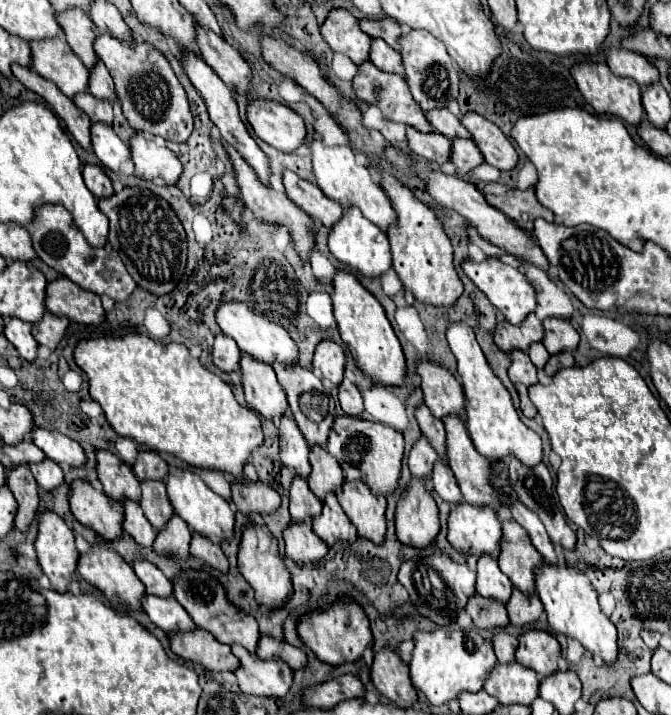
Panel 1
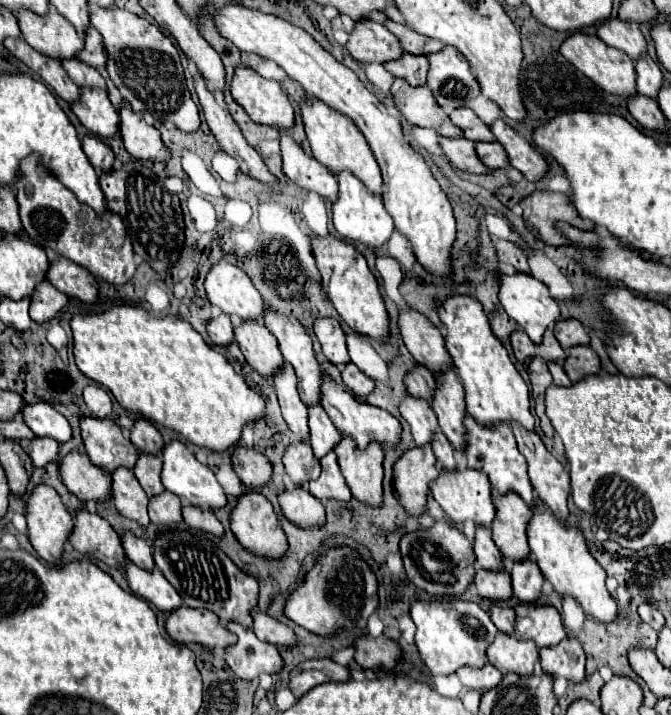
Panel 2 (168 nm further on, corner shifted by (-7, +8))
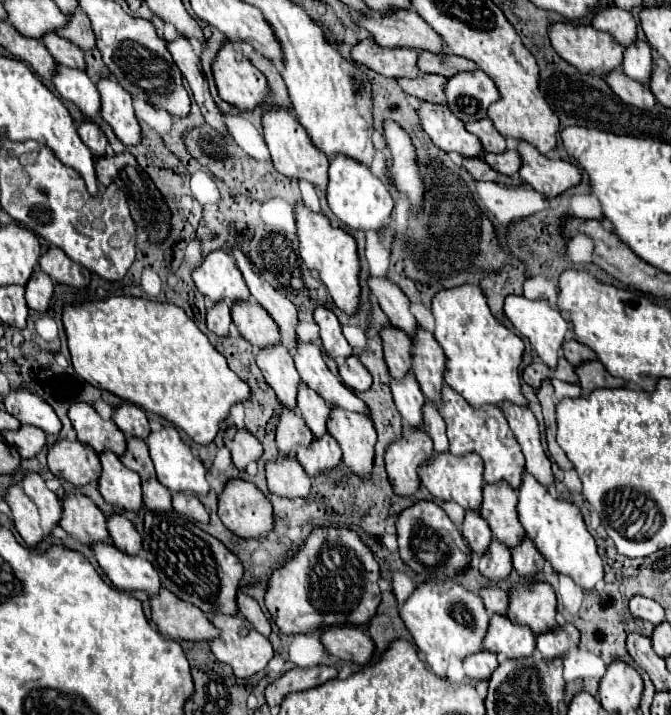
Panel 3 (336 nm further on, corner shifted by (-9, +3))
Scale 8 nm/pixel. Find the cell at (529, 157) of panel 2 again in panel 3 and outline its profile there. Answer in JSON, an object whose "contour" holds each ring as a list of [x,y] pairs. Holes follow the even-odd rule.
{"contour":[[[520,141],[518,153],[522,155],[520,177],[548,199],[566,193],[582,181],[582,173],[578,171],[578,167],[568,161],[548,159],[528,143]]]}

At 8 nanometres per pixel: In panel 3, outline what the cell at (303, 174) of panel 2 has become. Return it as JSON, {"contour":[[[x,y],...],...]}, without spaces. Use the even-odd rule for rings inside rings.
{"contour":[[[270,105],[264,113],[262,113],[262,135],[264,141],[270,149],[270,157],[274,167],[286,175],[286,177],[294,177],[294,179],[306,179],[312,185],[316,185],[318,189],[326,189],[326,173],[328,173],[328,157],[316,149],[316,145],[312,143],[312,139],[308,137],[306,129],[298,123],[298,119],[294,117],[292,107],[278,107],[278,105]]]}

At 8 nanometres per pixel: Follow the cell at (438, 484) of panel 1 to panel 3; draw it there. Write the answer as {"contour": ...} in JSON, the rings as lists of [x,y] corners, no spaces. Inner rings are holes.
{"contour":[[[426,401],[422,407],[422,429],[432,437],[436,453],[442,453],[448,449],[446,425],[444,425],[444,419],[440,417],[440,413],[432,401]]]}

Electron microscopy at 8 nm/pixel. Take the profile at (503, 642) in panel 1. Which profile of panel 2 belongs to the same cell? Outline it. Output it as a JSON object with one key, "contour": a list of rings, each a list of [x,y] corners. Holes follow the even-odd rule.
{"contour":[[[492,606],[490,610],[494,626],[504,632],[504,634],[514,634],[514,610],[512,608],[502,608],[502,606]]]}

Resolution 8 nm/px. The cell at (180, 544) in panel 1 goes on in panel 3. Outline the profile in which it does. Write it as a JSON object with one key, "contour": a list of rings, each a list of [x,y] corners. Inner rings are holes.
{"contour":[[[148,479],[142,483],[142,499],[144,499],[146,509],[170,511],[172,509],[170,497],[172,493],[164,485],[160,485],[156,479]]]}

